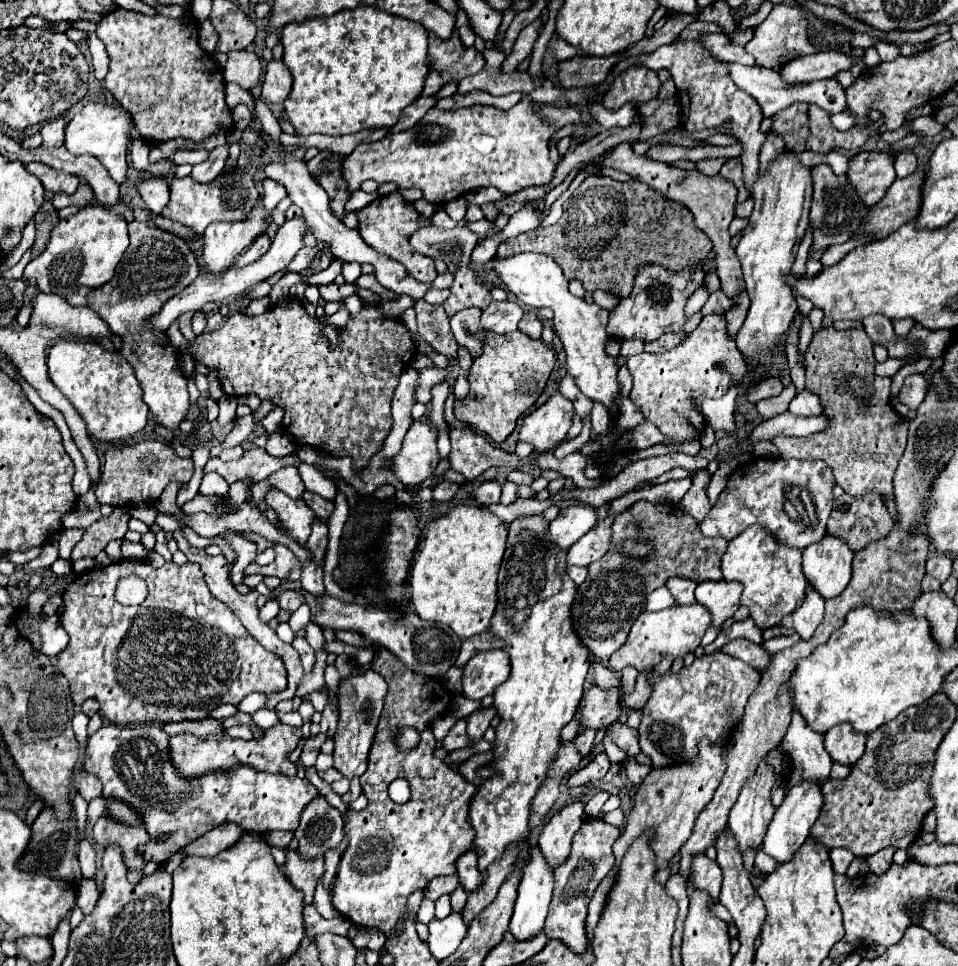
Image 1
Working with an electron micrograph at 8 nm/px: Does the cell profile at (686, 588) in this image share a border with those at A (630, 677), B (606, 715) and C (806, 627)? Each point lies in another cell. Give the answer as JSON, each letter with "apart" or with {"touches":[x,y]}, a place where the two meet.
{"A":"apart","B":"apart","C":"apart"}

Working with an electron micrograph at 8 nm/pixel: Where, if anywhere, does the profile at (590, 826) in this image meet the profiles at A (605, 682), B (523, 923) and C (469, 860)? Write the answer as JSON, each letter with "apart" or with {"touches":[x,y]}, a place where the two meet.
{"A":"apart","B":{"touches":[550,901]},"C":"apart"}

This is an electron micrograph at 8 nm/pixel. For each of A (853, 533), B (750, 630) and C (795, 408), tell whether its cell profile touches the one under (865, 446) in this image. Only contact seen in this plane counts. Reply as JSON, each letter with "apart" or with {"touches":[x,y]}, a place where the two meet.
{"A":{"touches":[865,494]},"B":"apart","C":{"touches":[818,396]}}

